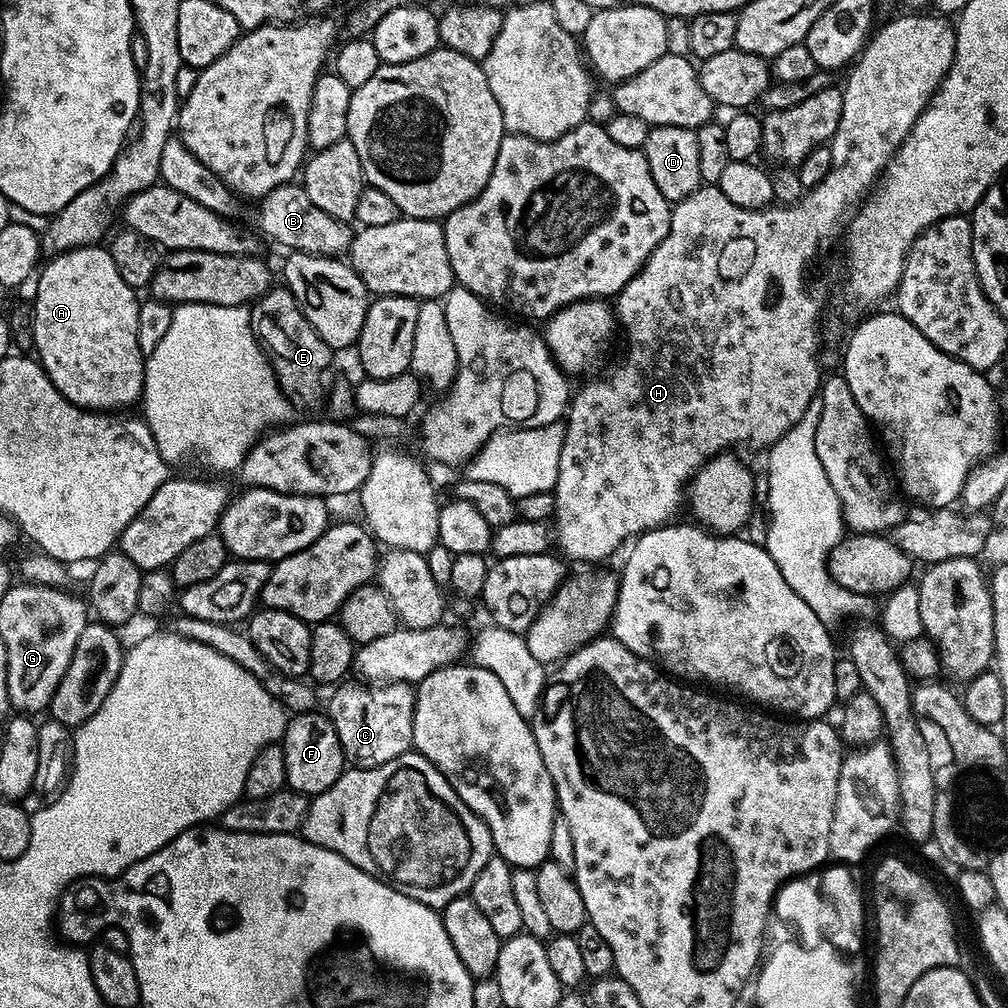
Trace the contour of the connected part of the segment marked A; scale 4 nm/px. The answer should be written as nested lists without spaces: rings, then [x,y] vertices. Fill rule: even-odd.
[[[104,246],[75,248],[53,255],[49,260],[52,261],[39,269],[35,281],[36,304],[31,305],[32,342],[40,367],[52,379],[57,390],[79,408],[131,409],[128,407],[144,395],[146,363],[146,357],[141,354],[138,346],[138,310],[141,301],[136,300],[137,289],[122,282],[122,274],[118,274],[114,258],[110,258]]]

